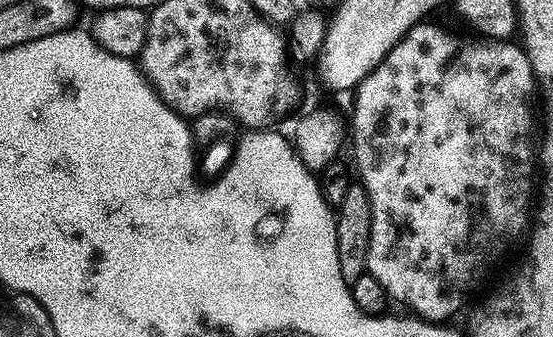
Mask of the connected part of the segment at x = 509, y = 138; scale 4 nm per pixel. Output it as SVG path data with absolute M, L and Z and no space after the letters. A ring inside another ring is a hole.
M421 21L415 27L411 27L407 33L398 41L398 45L394 45L394 49L390 49L390 53L378 64L372 72L354 88L354 96L356 100L352 103L352 123L350 119L350 147L352 143L352 151L356 154L356 171L360 174L358 179L359 186L366 189L368 201L370 203L370 241L368 242L368 269L367 274L373 275L378 281L378 285L382 285L382 289L386 289L389 300L401 303L404 307L409 307L413 316L419 317L425 321L448 321L451 315L456 315L460 311L460 306L464 303L464 298L471 293L476 287L476 282L487 273L492 267L492 262L519 237L525 234L526 228L530 223L530 211L528 215L528 206L534 203L534 187L532 191L532 163L534 167L534 139L528 136L528 130L532 127L532 95L534 99L534 80L532 77L532 66L528 60L528 55L524 51L523 46L516 41L505 41L503 39L490 39L487 37L472 37L476 39L463 39L460 35L455 35L452 31L447 31L444 27L435 27L429 21Z

